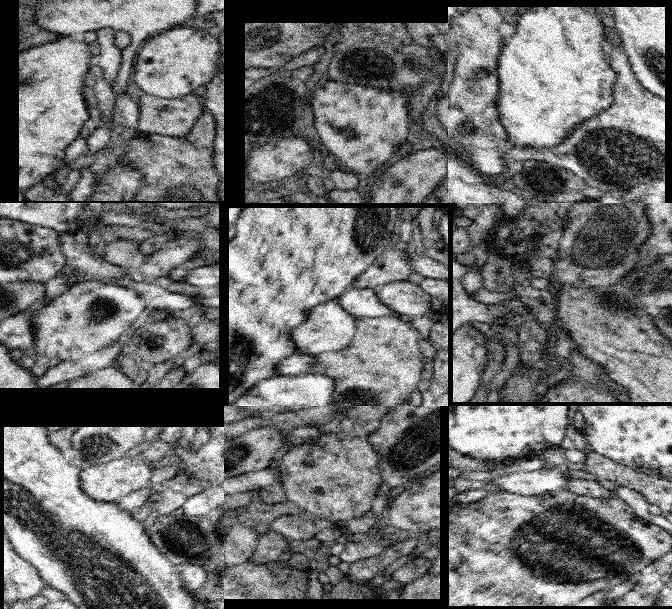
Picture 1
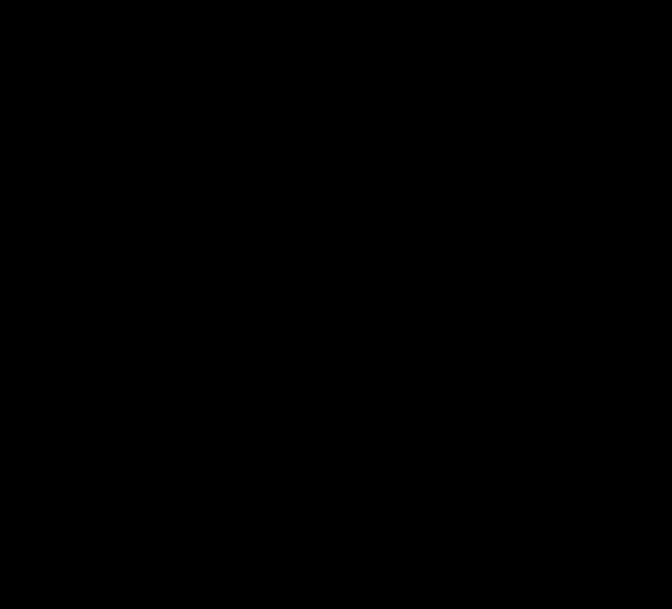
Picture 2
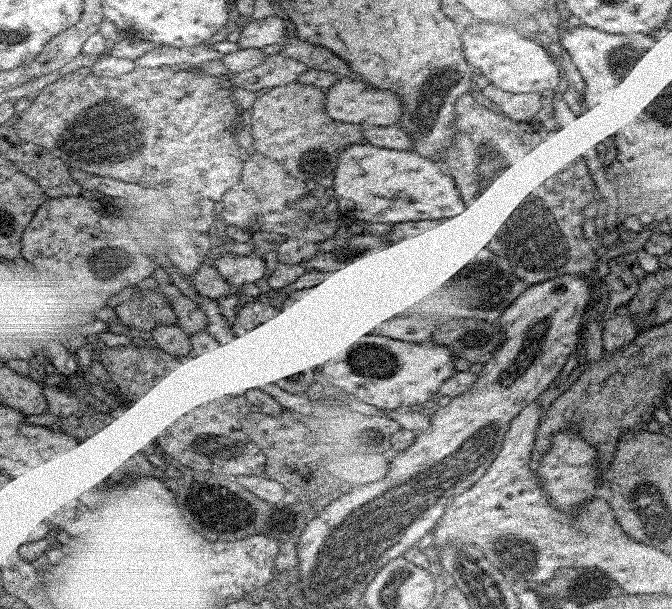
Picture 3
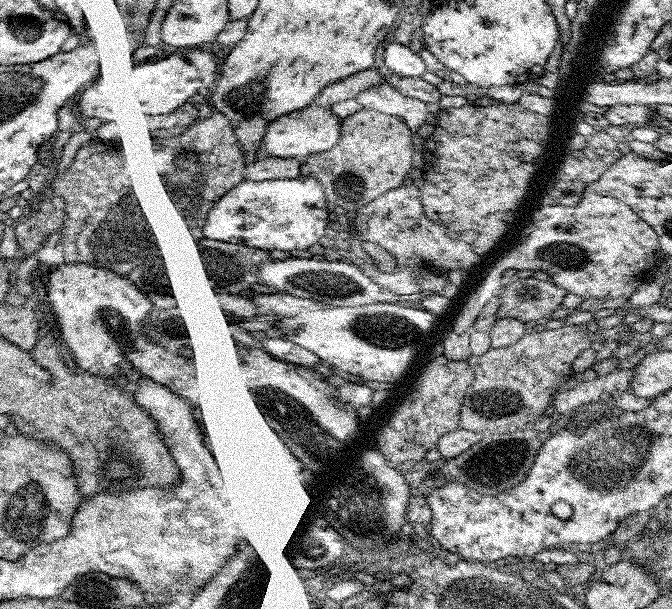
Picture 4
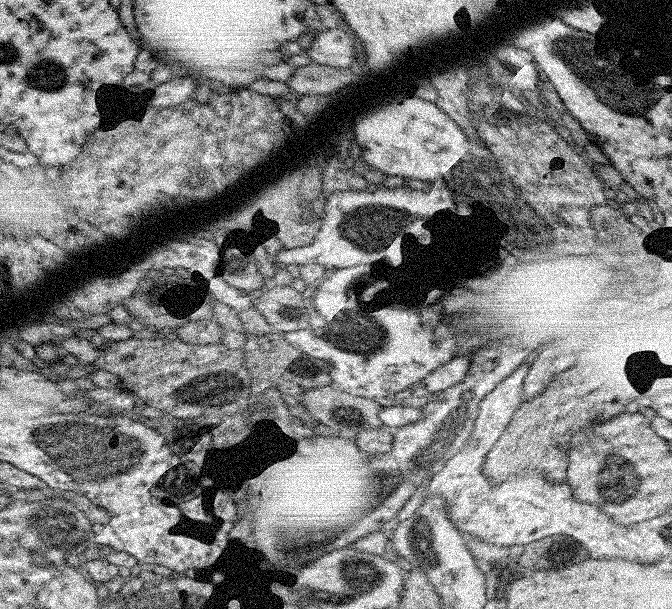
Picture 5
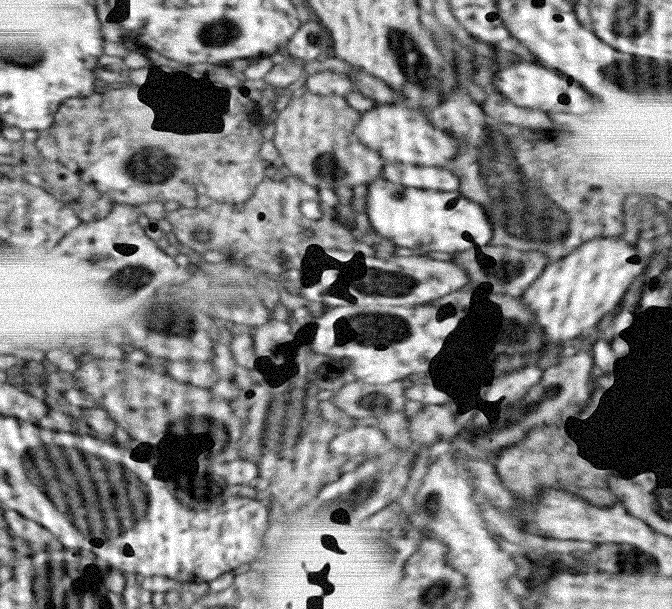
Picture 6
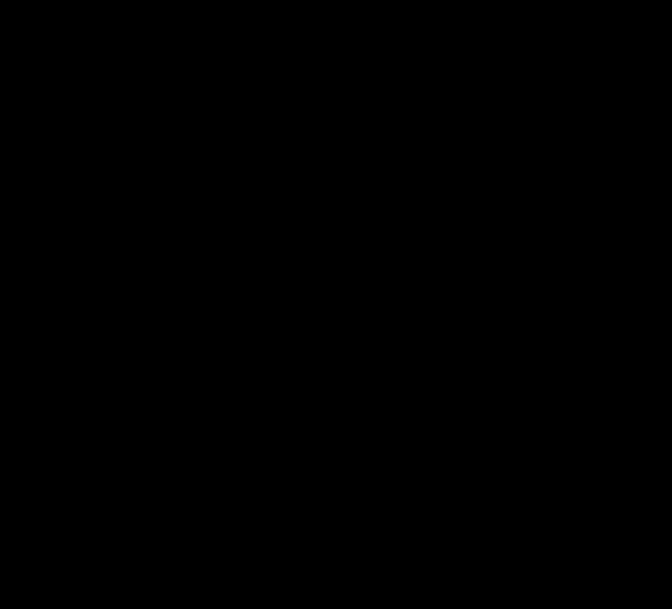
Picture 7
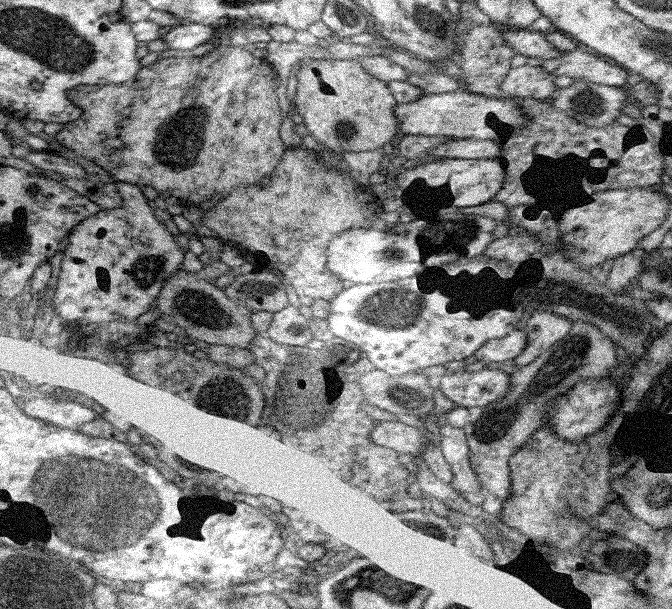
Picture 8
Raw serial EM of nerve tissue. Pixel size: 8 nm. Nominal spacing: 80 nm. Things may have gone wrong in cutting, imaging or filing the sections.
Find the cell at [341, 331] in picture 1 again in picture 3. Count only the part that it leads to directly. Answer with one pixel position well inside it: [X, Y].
[350, 100]

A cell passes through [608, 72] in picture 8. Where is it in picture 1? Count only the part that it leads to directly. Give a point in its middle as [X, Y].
[171, 64]

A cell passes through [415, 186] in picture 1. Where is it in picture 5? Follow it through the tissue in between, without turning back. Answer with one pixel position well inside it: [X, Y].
[68, 593]

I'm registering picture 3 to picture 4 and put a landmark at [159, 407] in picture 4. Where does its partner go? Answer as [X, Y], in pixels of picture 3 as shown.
[535, 417]

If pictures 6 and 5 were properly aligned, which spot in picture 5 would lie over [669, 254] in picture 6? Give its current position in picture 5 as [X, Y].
[652, 264]

